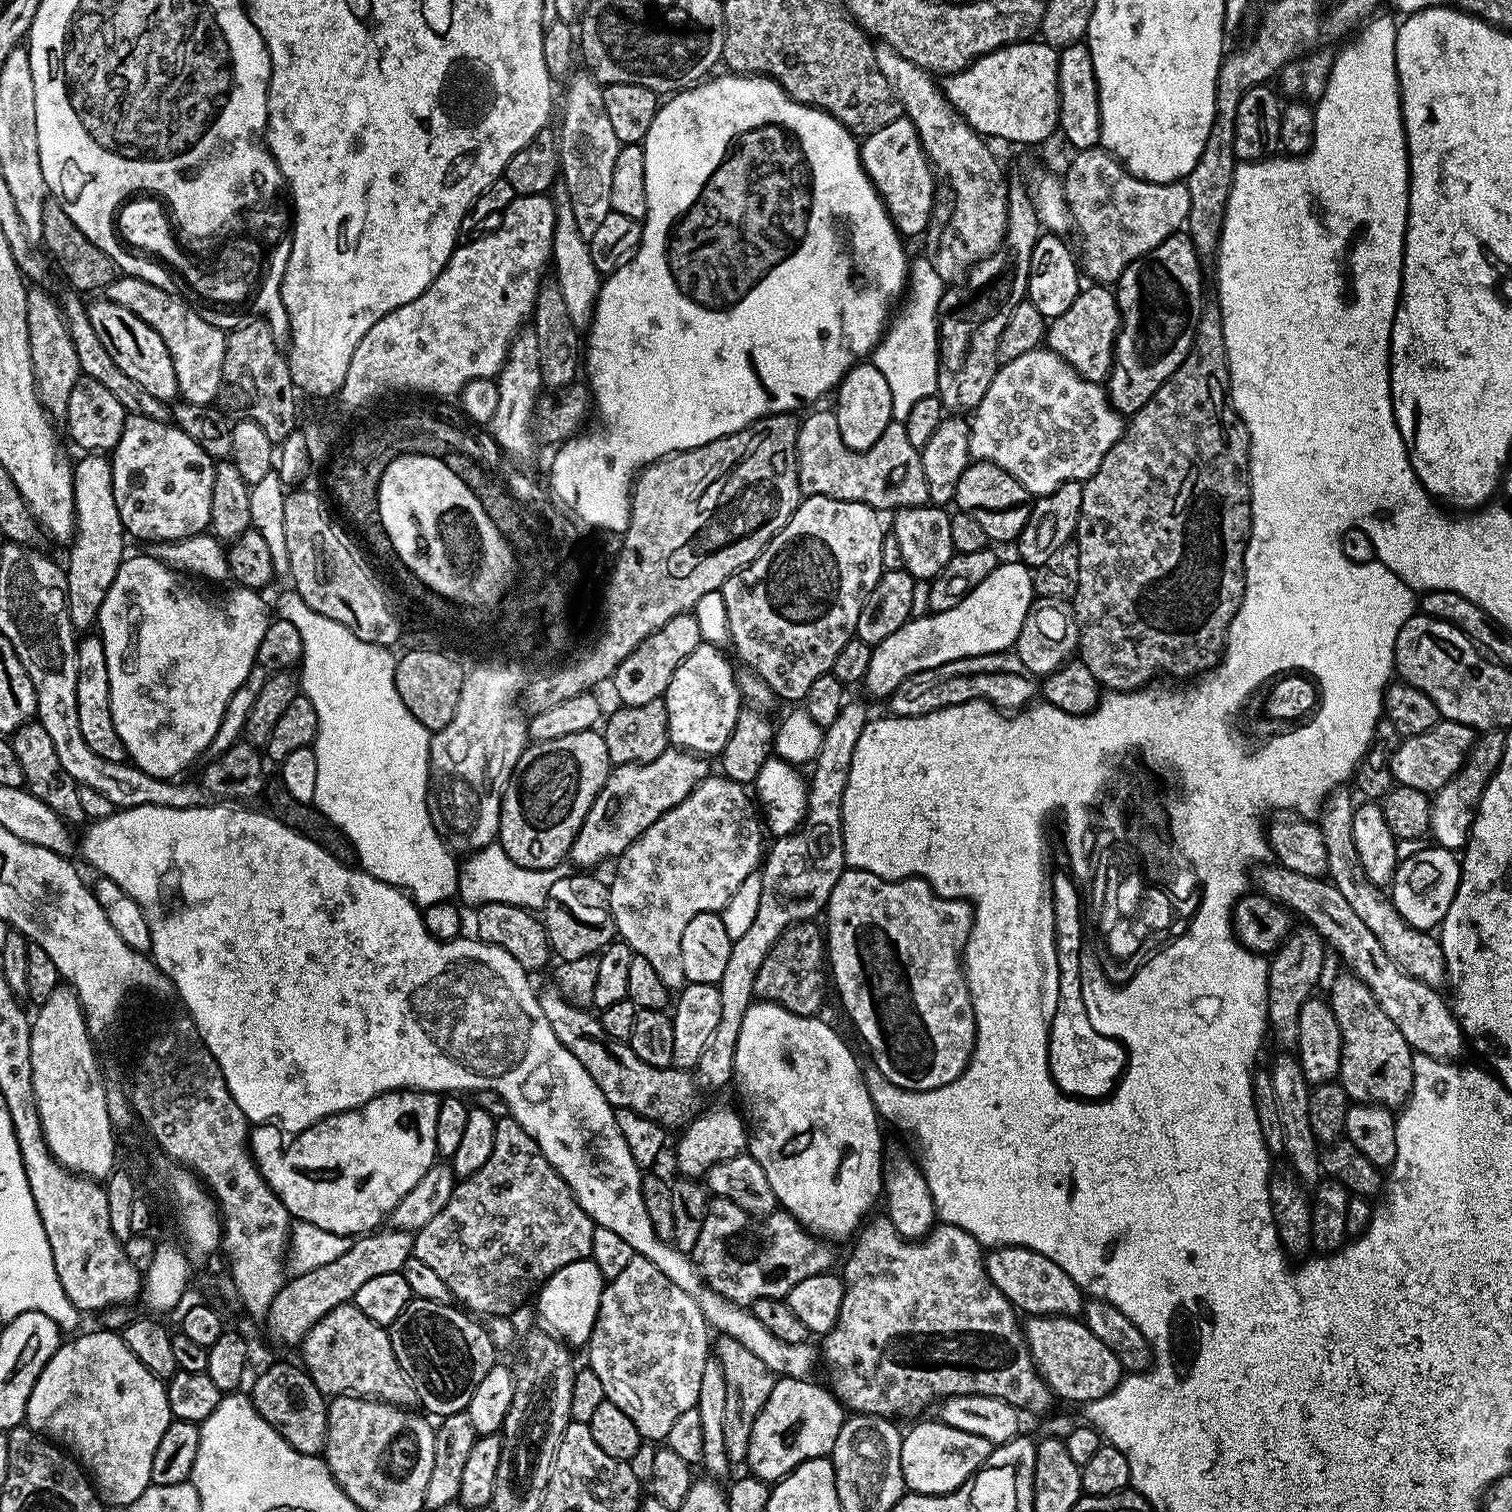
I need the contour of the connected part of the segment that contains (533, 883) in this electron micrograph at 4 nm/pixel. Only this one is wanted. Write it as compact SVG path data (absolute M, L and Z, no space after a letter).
M499 842L488 844L484 848L479 848L476 852L467 853L459 865L460 877L456 891L459 899L464 899L466 905L477 908L486 903L507 903L516 907L540 910L543 909L546 898L550 894L550 886L558 879L557 873L552 870L530 870L526 866L518 866L510 854L506 854L504 847Z

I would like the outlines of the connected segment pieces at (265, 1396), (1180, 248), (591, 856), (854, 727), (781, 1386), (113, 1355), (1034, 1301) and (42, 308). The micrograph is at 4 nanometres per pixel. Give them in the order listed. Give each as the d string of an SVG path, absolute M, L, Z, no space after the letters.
M272 1364L256 1380L250 1389L252 1404L258 1414L294 1450L307 1456L320 1456L324 1451L324 1436L328 1432L329 1401L314 1386L303 1367L292 1364Z
M1187 231L1176 232L1162 246L1150 250L1142 258L1130 262L1126 270L1116 279L1114 291L1118 310L1120 311L1120 333L1116 335L1116 351L1112 362L1112 373L1106 381L1108 400L1113 408L1125 418L1130 418L1182 366L1190 346L1194 342L1196 327L1200 321L1200 315L1204 313L1206 301L1204 301L1204 272L1200 269L1202 258L1196 252L1192 237Z
M669 746L654 762L645 764L621 764L608 773L604 789L596 796L590 806L582 826L572 843L570 860L577 864L577 869L592 870L595 864L603 862L607 856L618 858L642 833L666 810L678 806L710 775L709 761L695 753L682 748Z
M845 701L842 712L825 729L823 744L813 763L804 822L793 833L777 837L767 849L759 873L762 894L758 910L746 934L732 941L730 962L726 962L726 971L718 985L722 994L722 1018L718 1018L718 1026L710 1042L706 1042L702 1058L694 1069L701 1089L724 1088L733 1083L738 1030L742 1030L742 1018L746 1018L746 1010L754 1002L754 982L758 978L758 970L762 970L762 962L766 962L766 954L770 954L774 942L778 942L787 928L804 920L815 921L816 915L827 909L830 892L847 867L842 798L849 781L854 748L869 722L870 715L864 703Z
M793 1376L777 1379L770 1398L766 1398L766 1406L762 1406L758 1418L754 1418L754 1430L750 1430L746 1468L751 1475L775 1482L784 1479L802 1462L831 1453L834 1442L838 1442L838 1430L844 1425L846 1409L833 1391L827 1392L814 1381Z
M103 1330L104 1332L88 1332L85 1336L80 1336L77 1340L65 1339L61 1343L59 1350L46 1362L42 1374L34 1382L34 1390L30 1394L30 1402L26 1406L24 1415L27 1427L33 1428L41 1436L63 1446L83 1467L90 1477L101 1501L105 1505L115 1506L118 1504L129 1504L134 1502L152 1484L150 1478L150 1465L154 1463L154 1450L158 1450L158 1441L161 1440L162 1434L166 1434L166 1426L174 1419L170 1406L167 1402L168 1389L165 1381L160 1380L143 1362L133 1354L130 1346L124 1340L123 1335L116 1330Z
M1006 1246L991 1249L985 1255L984 1265L998 1290L1012 1304L1013 1308L1031 1316L1067 1316L1079 1317L1086 1303L1085 1293L1058 1266L1058 1262L1050 1262L1046 1254L1038 1254L1034 1250L1022 1246Z
M40 286L33 287L26 298L26 330L30 338L30 362L34 370L38 398L53 421L67 421L70 394L82 373L74 342L70 342L70 330L64 321L61 305L57 301L55 304Z

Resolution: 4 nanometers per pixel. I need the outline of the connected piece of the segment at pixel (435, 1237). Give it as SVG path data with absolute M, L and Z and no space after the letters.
M504 1114L496 1120L494 1146L489 1158L482 1163L481 1169L455 1185L445 1206L415 1233L413 1253L438 1273L438 1278L446 1282L453 1297L461 1300L459 1303L469 1313L484 1318L511 1317L515 1308L523 1306L527 1294L562 1270L562 1266L591 1257L595 1229L596 1225L586 1210L582 1210L570 1186L566 1186L554 1166L546 1162L546 1154L542 1154L538 1142L518 1126L511 1114Z

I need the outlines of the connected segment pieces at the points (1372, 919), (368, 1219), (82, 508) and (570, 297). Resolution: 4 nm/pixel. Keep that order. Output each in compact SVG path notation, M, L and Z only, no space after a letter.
M1341 786L1331 792L1318 813L1318 827L1326 846L1327 879L1335 884L1351 909L1374 933L1382 950L1398 967L1428 987L1443 989L1447 983L1447 964L1439 939L1425 929L1410 927L1393 906L1389 893L1381 885L1371 884L1362 870L1362 862L1358 862L1358 850L1354 850L1354 814L1357 805L1352 804L1353 793L1348 793L1348 790Z
M383 1092L361 1108L327 1116L314 1126L295 1133L281 1152L282 1133L279 1128L253 1127L250 1132L250 1151L262 1178L270 1190L280 1197L289 1217L322 1226L322 1230L330 1230L334 1234L356 1238L379 1229L406 1194L437 1163L434 1126L438 1126L440 1102L441 1097L434 1092Z
M84 454L80 461L72 464L72 485L74 486L74 510L76 511L76 534L71 541L66 563L66 594L68 595L68 613L73 629L88 628L100 618L100 607L120 569L120 563L126 559L124 540L126 533L122 518L118 514L118 502L114 502L114 474L112 461L104 454Z
M558 178L551 190L552 203L555 206L555 228L552 239L552 259L554 272L558 275L558 283L562 296L566 300L566 307L570 312L573 324L579 330L587 329L592 323L592 313L596 306L596 296L600 293L602 274L594 266L594 258L590 258L588 241L578 234L578 222L574 219L574 208L571 205L570 194L563 178Z

